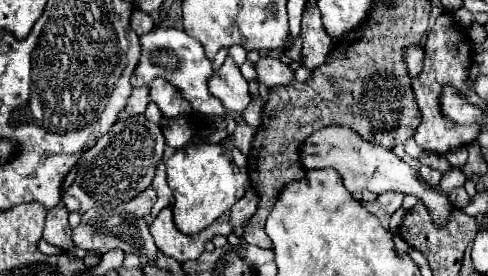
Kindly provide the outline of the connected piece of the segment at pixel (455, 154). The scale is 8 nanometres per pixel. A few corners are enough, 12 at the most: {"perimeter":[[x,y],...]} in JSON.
{"perimeter":[[466,146],[454,148],[446,154],[454,168],[462,168],[468,150]]}

